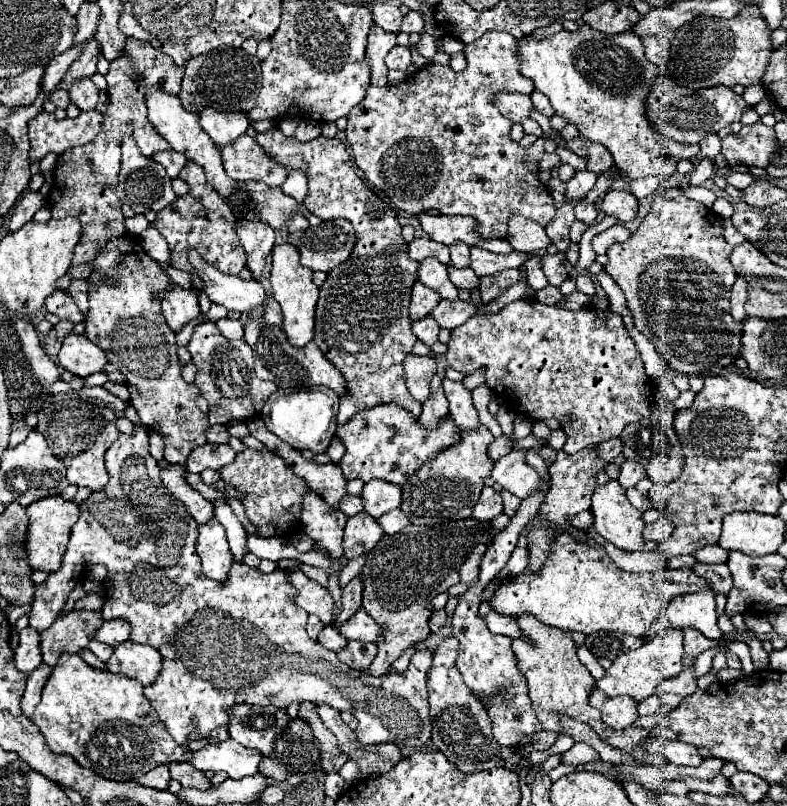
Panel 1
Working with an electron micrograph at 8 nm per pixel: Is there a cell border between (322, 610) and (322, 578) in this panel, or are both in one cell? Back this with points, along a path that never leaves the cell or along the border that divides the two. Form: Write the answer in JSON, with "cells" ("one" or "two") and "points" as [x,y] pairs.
{"cells":"two","points":[[296,569],[300,569],[309,579],[327,588]]}

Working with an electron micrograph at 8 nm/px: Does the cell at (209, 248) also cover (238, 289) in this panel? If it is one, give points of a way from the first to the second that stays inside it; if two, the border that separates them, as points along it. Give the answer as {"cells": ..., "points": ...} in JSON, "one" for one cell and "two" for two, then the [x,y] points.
{"cells":"two","points":[[190,251],[191,249],[196,249],[197,253],[200,253],[201,257],[204,257],[205,261],[215,267],[215,269],[227,275],[237,276]]}

